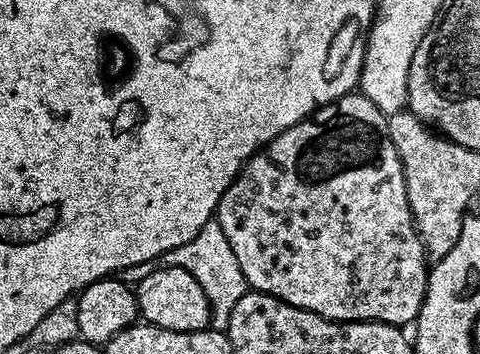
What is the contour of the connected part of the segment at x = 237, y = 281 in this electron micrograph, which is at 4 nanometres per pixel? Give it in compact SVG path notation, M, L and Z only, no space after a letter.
M211 219L204 223L204 227L200 227L195 237L188 239L188 243L163 253L160 261L168 267L180 267L197 279L200 287L204 287L204 295L210 304L209 328L215 329L217 333L225 333L228 319L232 319L232 311L247 293L248 286L244 279L244 271L240 271L240 262L232 252L232 247L224 236L224 227L220 227L218 220Z

